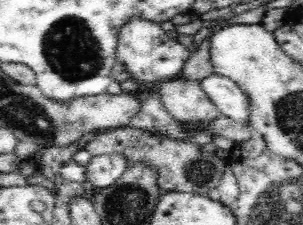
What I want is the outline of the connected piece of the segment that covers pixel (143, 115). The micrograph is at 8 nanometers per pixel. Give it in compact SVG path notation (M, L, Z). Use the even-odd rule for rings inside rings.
M159 89L149 90L149 94L142 101L138 114L130 119L128 125L145 131L159 132L175 139L187 140L193 136L169 115L161 102Z

